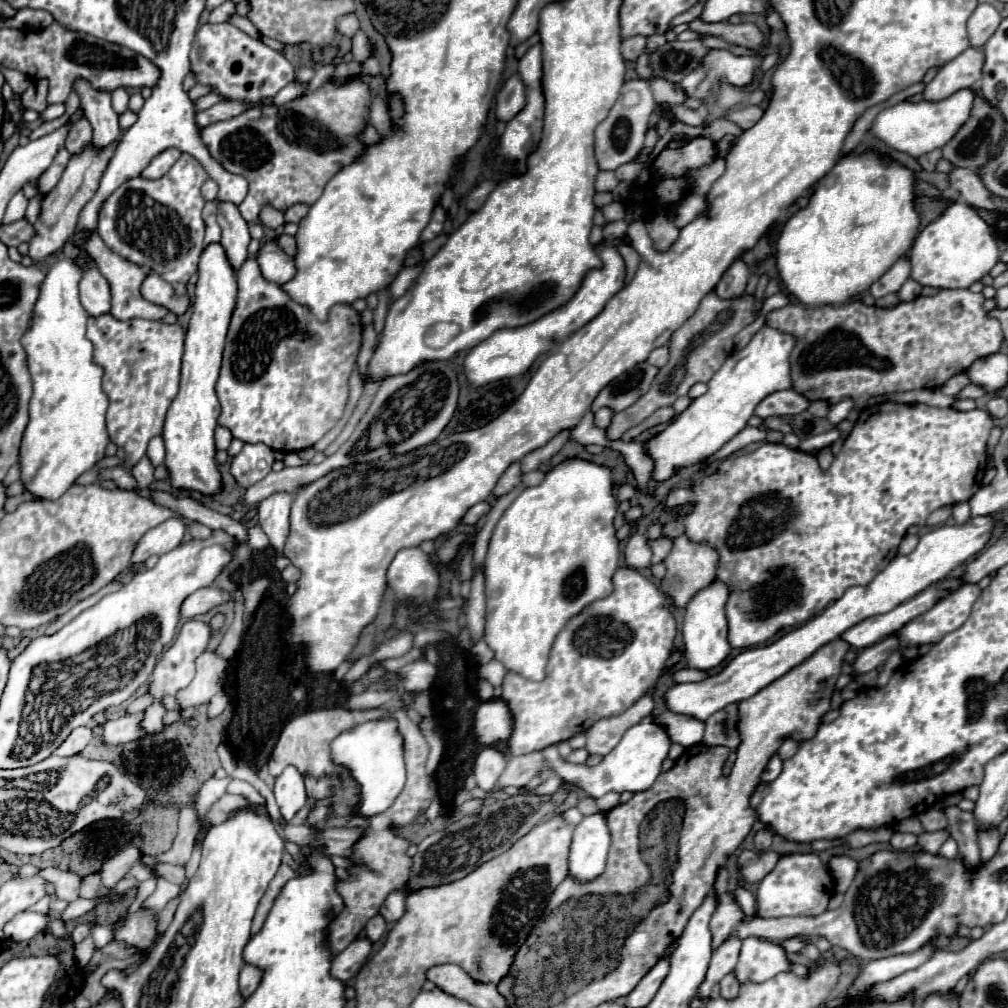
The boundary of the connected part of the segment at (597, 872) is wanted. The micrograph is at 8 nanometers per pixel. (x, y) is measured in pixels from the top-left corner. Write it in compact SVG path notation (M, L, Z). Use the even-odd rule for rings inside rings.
M606 813L584 817L572 837L568 857L568 877L578 885L590 883L604 873L606 853L610 847L610 833Z

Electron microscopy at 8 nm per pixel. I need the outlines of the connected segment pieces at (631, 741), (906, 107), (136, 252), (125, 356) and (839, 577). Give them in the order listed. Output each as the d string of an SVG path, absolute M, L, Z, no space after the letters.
M650 715L644 721L640 721L638 725L634 725L632 729L628 729L626 735L622 737L622 741L594 767L568 763L566 759L562 759L558 755L558 751L554 747L546 747L542 753L550 761L554 771L564 781L574 783L576 787L586 791L590 797L598 799L598 797L602 797L602 795L606 795L610 791L616 791L616 793L624 793L624 791L640 793L640 791L650 789L652 783L656 781L656 777L662 771L662 763L664 763L664 759L668 755L668 749L670 749L670 739L668 739L666 731L660 725L656 725L652 715Z
M962 89L962 91L950 95L948 99L942 99L938 103L902 101L902 103L888 107L888 109L882 109L874 119L870 133L896 151L908 153L912 157L920 157L924 153L930 153L936 147L944 147L946 141L950 141L950 137L954 137L954 133L970 117L972 101L974 101L974 93L970 89Z
M184 153L162 179L150 181L144 177L134 177L134 179L122 183L100 207L98 235L116 255L120 255L140 267L152 269L164 281L172 283L176 293L184 293L188 279L196 271L198 257L204 251L204 221L202 221L204 199L200 195L200 187L206 179L208 179L208 173L202 169L202 165L194 157Z
M110 313L88 319L86 337L94 345L94 361L104 369L104 391L110 399L106 425L112 443L126 451L124 465L134 467L146 453L148 441L162 433L166 409L178 393L184 329L160 321L118 321Z
M888 401L888 403L874 405L874 407L866 407L860 413L860 417L858 417L854 429L850 431L842 451L836 455L836 459L832 461L832 465L826 471L820 469L816 455L804 453L800 449L788 449L782 443L764 443L750 453L724 459L718 469L714 469L712 473L702 473L692 485L670 491L666 501L664 501L664 511L676 511L678 507L692 505L692 511L680 515L678 523L684 525L686 537L690 541L704 543L704 545L716 549L718 555L720 555L718 569L716 569L716 581L722 581L724 585L728 585L726 619L728 619L728 641L730 641L730 645L734 649L750 649L750 647L756 647L760 643L766 643L778 631L782 631L786 627L804 625L808 619L822 613L828 607L828 603L842 597L842 593L848 587L870 583L872 577L876 573L880 573L896 557L898 545L900 545L904 533L908 531L908 527L912 527L912 525L924 527L926 519L932 511L936 511L944 505L956 505L956 503L968 501L980 489L982 477L984 477L984 471L986 471L986 439L988 439L992 427L994 427L992 417L982 409L956 411L952 407L938 409L938 407L928 407L928 405L922 405L922 403L904 405L904 403L890 403Z

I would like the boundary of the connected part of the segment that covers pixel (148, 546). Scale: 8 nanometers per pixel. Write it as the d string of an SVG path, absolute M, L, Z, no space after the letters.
M178 517L166 519L162 525L150 529L150 531L138 541L130 563L146 561L152 553L156 553L156 555L168 553L170 549L174 549L174 547L180 545L180 541L182 541L182 537L184 537L184 531L186 531L186 525L184 525L182 519L178 519Z

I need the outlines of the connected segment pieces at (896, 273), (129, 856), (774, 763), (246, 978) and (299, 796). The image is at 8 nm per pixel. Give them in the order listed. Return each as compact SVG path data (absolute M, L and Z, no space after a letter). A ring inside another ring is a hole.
M898 259L878 281L874 281L874 285L870 285L868 291L874 299L884 297L888 293L896 293L908 277L910 277L910 261Z
M128 843L122 851L118 851L114 857L110 857L102 863L102 869L100 869L102 883L106 887L114 887L132 869L132 865L138 863L140 859L142 859L140 849L134 843Z
M772 755L772 759L768 761L764 773L762 773L762 781L774 781L782 771L782 759L778 755Z
M244 965L244 969L240 971L240 995L244 999L250 997L250 993L254 993L260 981L262 981L262 971L254 965Z
M292 765L286 767L282 771L282 775L276 777L274 797L276 797L276 803L278 803L284 819L290 821L292 815L298 809L302 809L306 805L306 801L308 801L302 773L298 773L298 769L294 769Z

